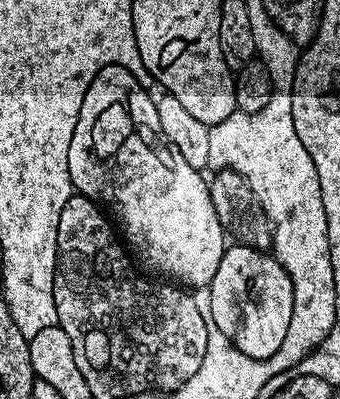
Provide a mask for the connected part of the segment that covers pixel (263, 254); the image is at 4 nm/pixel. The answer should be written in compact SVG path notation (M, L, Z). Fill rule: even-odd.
M245 245L227 246L222 254L220 269L216 269L216 277L212 277L208 288L210 305L208 318L216 321L216 329L228 337L236 349L245 353L248 359L270 359L282 347L282 343L290 334L290 322L294 312L294 283L288 277L273 254L257 247Z

